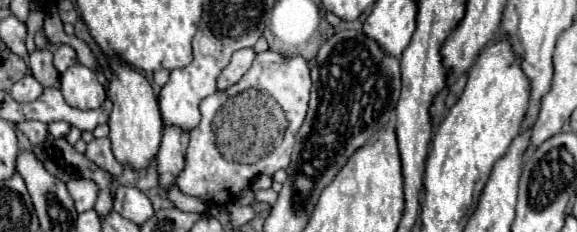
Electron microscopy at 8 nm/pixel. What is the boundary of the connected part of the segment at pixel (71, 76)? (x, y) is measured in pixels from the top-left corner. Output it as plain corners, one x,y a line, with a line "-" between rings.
82,64
70,66
60,76
60,92
70,106
80,110
100,108
106,100
106,90
98,82
96,72
92,72

